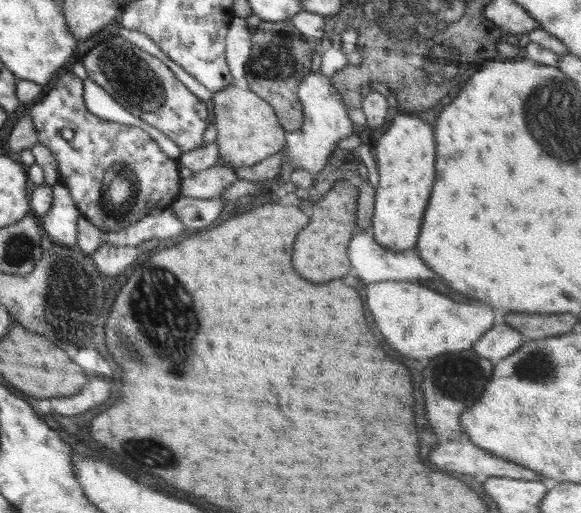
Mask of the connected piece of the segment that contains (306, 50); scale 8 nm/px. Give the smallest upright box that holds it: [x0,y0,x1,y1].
[244,17,318,132]

